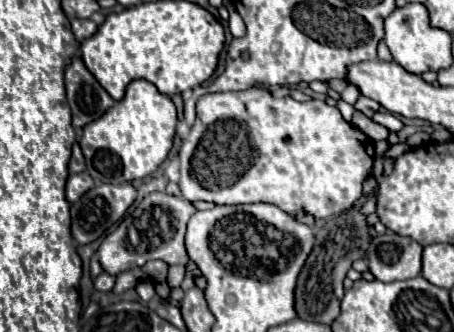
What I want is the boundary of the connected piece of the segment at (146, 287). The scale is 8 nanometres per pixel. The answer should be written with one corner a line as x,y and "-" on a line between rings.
142,280
142,282
138,282
136,292
138,292
138,296
140,296
144,302
152,300
154,294
156,294
156,290
154,290
154,282
152,282
152,280

